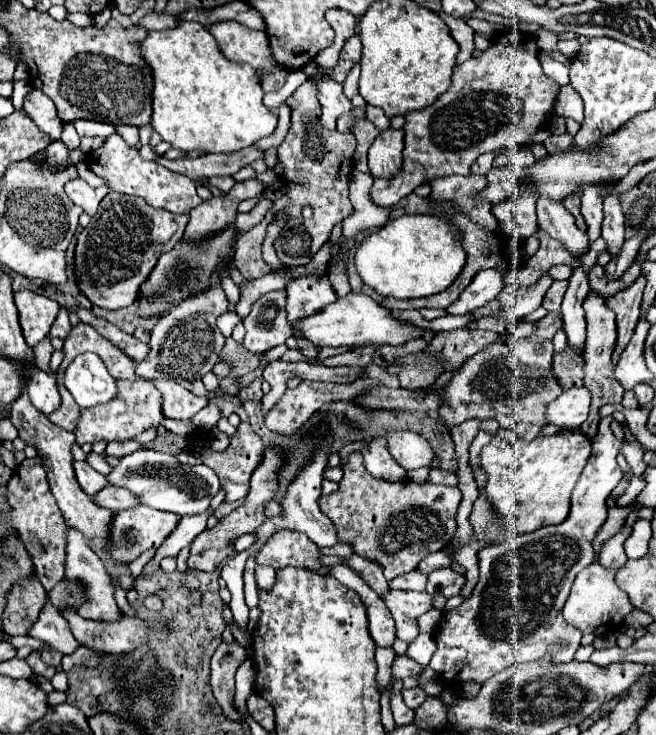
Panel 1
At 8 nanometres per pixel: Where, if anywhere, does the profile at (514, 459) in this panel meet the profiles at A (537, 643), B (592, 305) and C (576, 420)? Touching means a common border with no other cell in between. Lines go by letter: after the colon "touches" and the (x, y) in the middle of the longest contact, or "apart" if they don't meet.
A: touches (570, 498)
B: touches (584, 434)
C: touches (570, 431)

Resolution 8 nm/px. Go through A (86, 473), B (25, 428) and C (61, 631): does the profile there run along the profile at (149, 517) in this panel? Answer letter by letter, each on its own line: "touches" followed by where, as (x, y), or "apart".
A: apart
B: touches (105, 545)
C: apart

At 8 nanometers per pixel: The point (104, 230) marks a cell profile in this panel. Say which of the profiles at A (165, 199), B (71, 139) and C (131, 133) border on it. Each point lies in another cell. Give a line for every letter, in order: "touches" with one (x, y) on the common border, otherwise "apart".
A: touches (149, 204)
B: apart
C: apart

